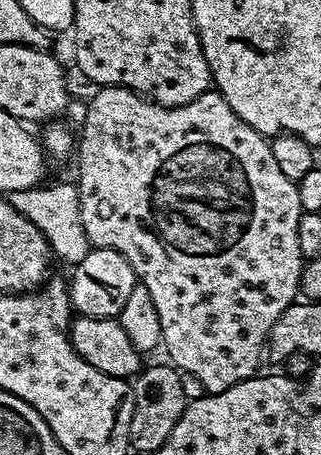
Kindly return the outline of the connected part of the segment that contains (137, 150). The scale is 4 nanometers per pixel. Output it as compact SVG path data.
M98 87L95 92L86 107L86 116L82 119L82 135L80 131L76 139L80 221L84 225L84 233L88 233L91 248L116 249L116 253L120 253L128 261L128 265L132 265L135 280L141 287L148 289L152 305L156 305L162 330L161 346L164 351L166 347L166 355L171 359L167 360L183 376L191 375L203 387L201 390L205 394L224 393L224 389L232 389L232 385L240 381L255 378L260 371L258 366L262 359L264 363L264 356L268 351L272 325L276 325L280 313L284 313L288 305L296 302L302 286L304 260L300 253L299 226L303 209L297 182L284 177L284 172L276 166L276 161L272 158L270 139L245 123L216 89L205 91L200 97L175 107L155 103L128 87Z

